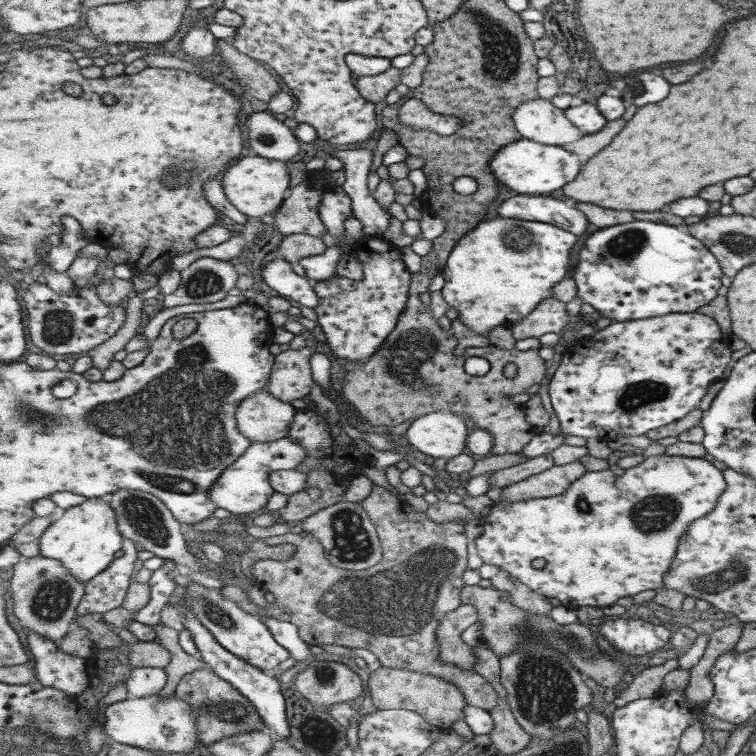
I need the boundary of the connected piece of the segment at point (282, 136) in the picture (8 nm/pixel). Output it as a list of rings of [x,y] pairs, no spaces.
[[[255,111],[247,117],[244,124],[247,127],[247,140],[251,142],[251,152],[248,154],[269,158],[272,160],[287,161],[295,158],[301,152],[301,141],[295,136],[293,130],[283,124],[283,119],[272,115],[269,111]]]

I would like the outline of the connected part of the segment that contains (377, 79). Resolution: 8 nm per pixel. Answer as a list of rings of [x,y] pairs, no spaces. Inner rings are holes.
[[[391,67],[381,76],[363,76],[357,80],[360,93],[372,103],[386,100],[391,90],[403,83],[403,72],[399,68]]]

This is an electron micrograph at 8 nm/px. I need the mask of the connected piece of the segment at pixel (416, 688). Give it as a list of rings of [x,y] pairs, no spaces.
[[[379,667],[373,671],[368,681],[371,702],[379,710],[407,709],[417,711],[431,724],[443,728],[453,726],[455,720],[466,720],[467,704],[465,695],[454,682],[449,682],[435,674],[404,669]]]

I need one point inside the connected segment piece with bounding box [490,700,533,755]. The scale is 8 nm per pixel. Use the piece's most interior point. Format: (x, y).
(508, 736)

